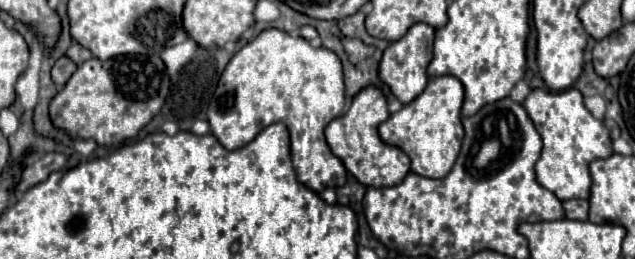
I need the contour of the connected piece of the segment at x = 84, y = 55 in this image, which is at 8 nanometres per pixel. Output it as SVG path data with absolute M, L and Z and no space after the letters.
M74 42L72 46L70 46L70 50L68 50L68 54L66 54L70 60L74 60L76 64L82 64L82 62L86 62L86 60L90 60L92 58L92 52L88 50L88 48L84 48L84 46L80 46L78 42Z

